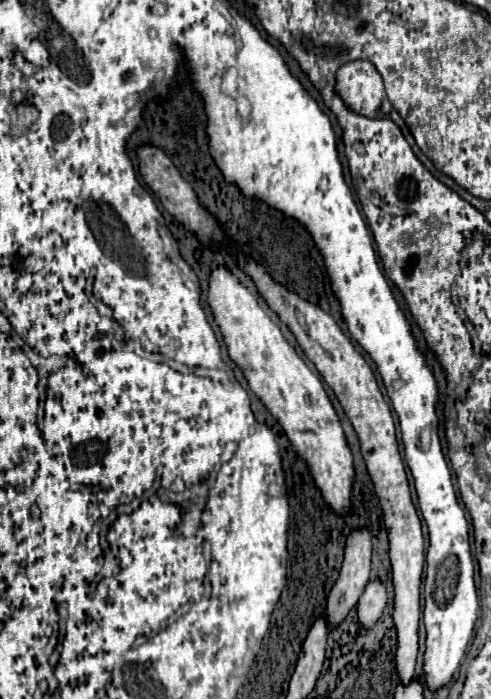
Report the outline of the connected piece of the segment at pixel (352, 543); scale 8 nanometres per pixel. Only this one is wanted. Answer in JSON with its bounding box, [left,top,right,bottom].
[328,527,372,625]

